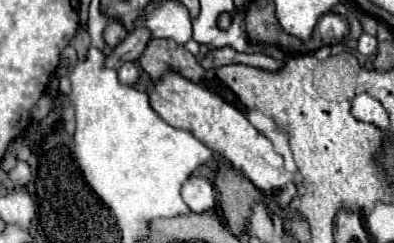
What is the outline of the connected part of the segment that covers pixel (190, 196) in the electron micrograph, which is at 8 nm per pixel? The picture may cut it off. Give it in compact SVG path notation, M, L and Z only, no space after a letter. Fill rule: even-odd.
M192 176L182 186L182 198L194 212L206 212L216 206L216 190L208 178Z

